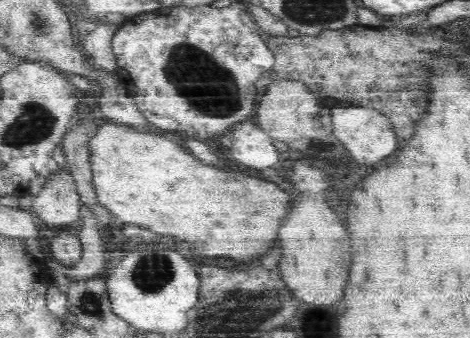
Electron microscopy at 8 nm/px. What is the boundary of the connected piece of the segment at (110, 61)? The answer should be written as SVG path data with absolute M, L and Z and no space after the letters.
M97 22L94 30L81 37L80 43L87 56L92 56L92 60L100 66L100 70L112 75L116 74L117 62L111 40L118 26L120 25Z

